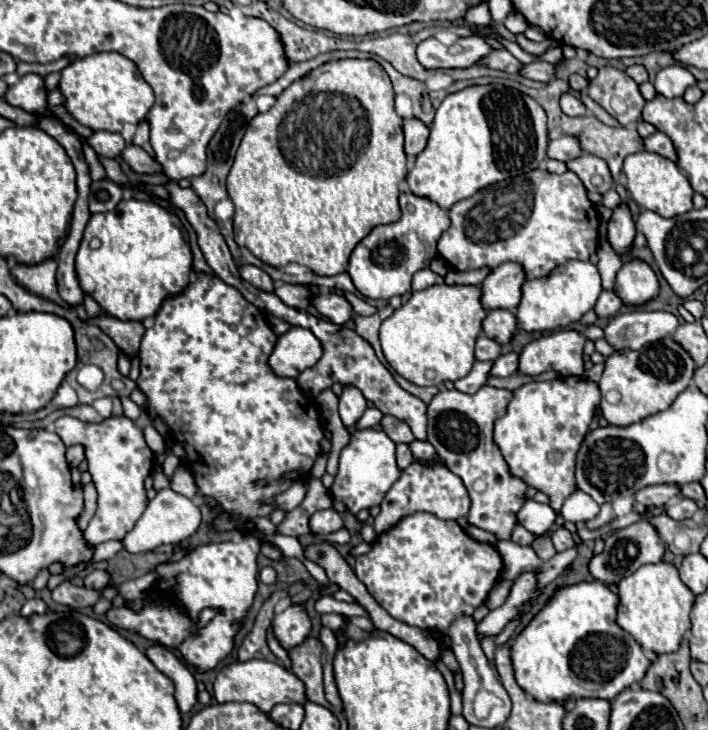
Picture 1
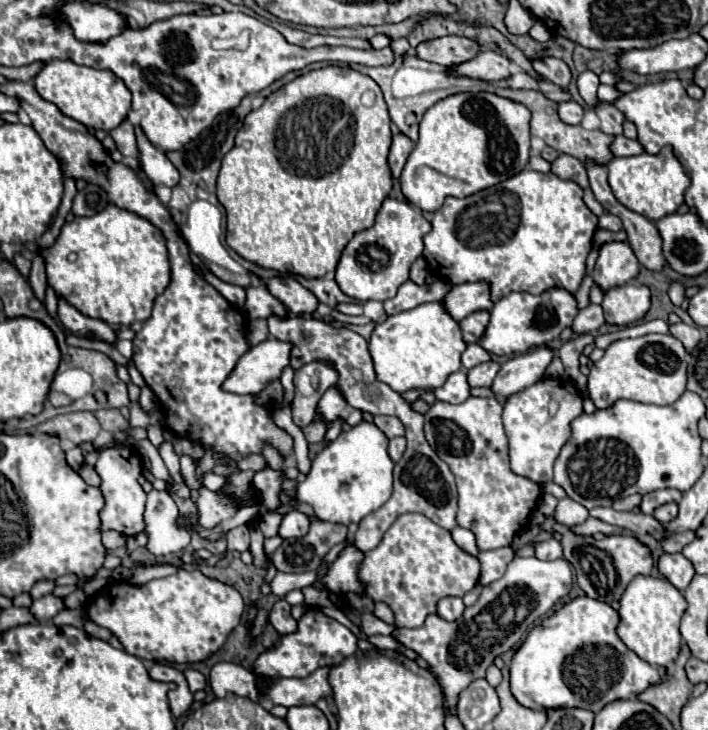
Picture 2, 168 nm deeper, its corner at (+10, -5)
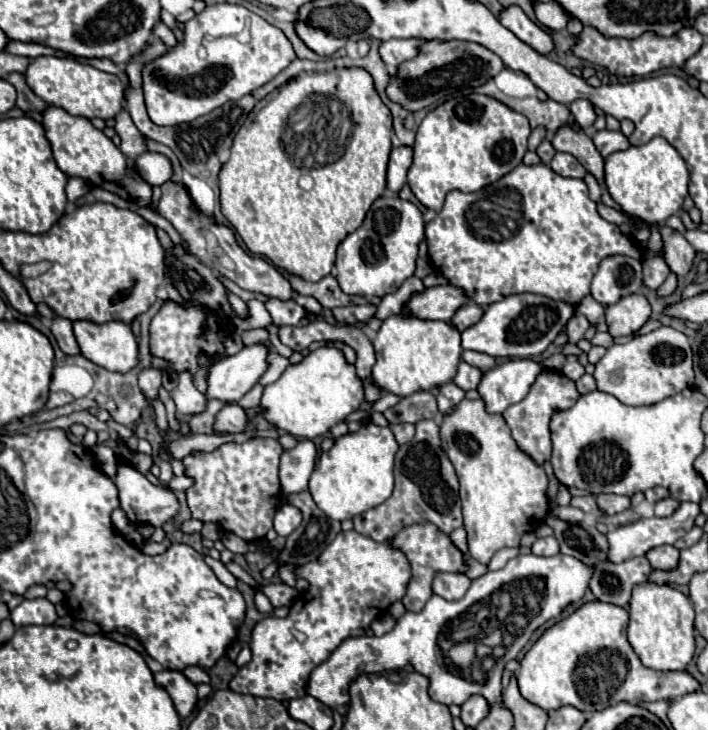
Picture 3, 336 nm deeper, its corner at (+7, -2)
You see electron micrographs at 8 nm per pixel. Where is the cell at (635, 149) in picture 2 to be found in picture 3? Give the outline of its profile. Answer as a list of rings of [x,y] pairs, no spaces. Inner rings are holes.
[[[599,130],[599,132],[593,134],[593,140],[595,140],[595,146],[597,146],[597,150],[603,158],[607,158],[609,154],[613,154],[617,150],[627,150],[629,148],[629,140],[621,132]]]

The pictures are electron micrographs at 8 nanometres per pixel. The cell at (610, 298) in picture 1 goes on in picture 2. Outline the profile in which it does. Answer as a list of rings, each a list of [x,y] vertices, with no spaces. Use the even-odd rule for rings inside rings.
[[[590,303],[588,307],[584,307],[578,315],[576,315],[576,319],[574,319],[574,323],[572,323],[572,329],[574,329],[574,333],[594,333],[598,327],[602,327],[606,323],[606,319],[604,319],[604,311],[602,311],[602,307],[600,305],[594,305],[594,303]]]

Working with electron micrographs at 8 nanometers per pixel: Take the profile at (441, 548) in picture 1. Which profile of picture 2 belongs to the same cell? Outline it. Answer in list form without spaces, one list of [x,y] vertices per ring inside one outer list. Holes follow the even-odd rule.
[[[406,513],[394,521],[376,549],[364,553],[358,565],[358,579],[374,603],[390,605],[398,627],[414,629],[430,613],[436,613],[442,597],[464,597],[474,589],[480,579],[480,561],[462,551],[452,541],[450,531],[420,513]]]

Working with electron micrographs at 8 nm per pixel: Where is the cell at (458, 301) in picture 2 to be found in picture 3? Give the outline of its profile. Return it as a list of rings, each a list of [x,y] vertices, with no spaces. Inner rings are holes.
[[[433,286],[423,292],[415,292],[403,308],[405,316],[415,316],[421,320],[445,320],[467,302],[467,296],[455,286]]]

